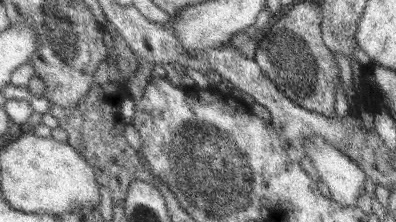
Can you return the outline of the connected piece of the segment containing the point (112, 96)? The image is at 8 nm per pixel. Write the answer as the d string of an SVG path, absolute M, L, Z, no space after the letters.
M108 26L104 29L111 35L117 65L113 67L109 59L103 62L98 74L95 75L95 84L91 87L90 94L77 107L70 109L50 103L49 112L59 120L60 128L68 135L68 143L93 165L98 183L111 190L114 206L117 206L126 200L132 182L142 180L155 185L158 178L149 170L141 152L129 146L129 142L123 136L127 123L121 116L121 100L131 98L127 84L129 78L139 70L139 59L114 27Z

